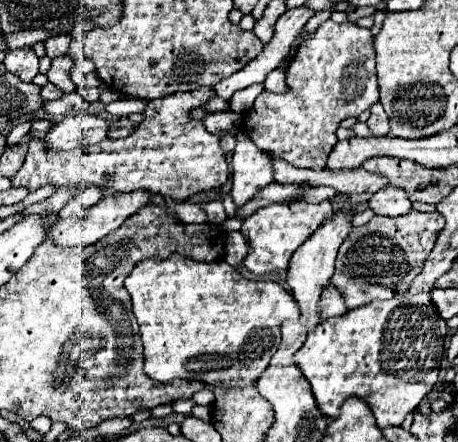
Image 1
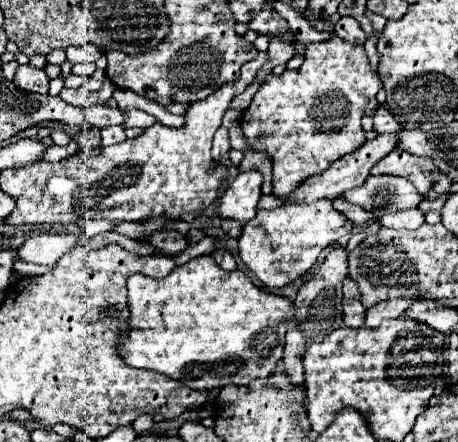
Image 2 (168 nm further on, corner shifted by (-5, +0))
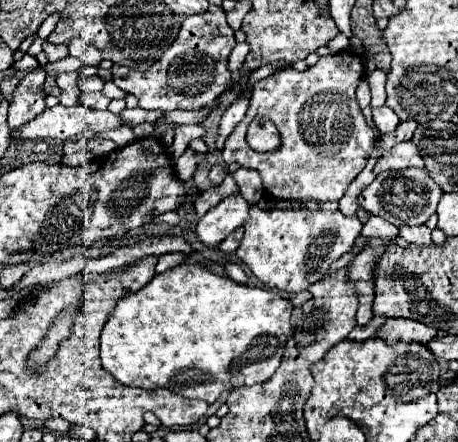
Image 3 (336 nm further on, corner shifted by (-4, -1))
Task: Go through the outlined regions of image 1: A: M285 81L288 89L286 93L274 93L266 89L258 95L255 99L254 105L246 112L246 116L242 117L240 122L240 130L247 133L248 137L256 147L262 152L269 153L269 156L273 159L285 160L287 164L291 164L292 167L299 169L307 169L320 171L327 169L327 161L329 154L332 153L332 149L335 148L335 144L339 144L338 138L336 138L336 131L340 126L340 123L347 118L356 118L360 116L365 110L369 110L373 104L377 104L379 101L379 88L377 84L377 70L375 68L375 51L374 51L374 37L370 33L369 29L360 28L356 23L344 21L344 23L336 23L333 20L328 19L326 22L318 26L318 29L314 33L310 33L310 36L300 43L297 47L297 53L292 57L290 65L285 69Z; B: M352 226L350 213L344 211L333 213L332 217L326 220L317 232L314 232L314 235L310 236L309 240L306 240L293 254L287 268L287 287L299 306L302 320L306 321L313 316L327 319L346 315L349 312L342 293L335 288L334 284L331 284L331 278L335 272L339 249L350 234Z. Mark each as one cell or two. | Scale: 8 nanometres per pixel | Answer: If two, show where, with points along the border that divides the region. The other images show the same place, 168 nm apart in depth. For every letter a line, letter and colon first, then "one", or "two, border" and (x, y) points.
A: one
B: two, border (330, 282), (321, 292), (319, 298), (318, 306), (321, 316)

